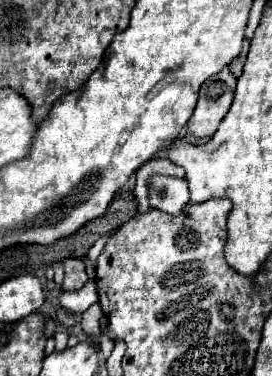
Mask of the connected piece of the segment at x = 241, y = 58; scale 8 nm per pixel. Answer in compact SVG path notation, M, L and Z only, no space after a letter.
M246 39L246 41L243 41L243 47L242 51L240 51L240 55L238 55L230 65L228 65L228 67L230 67L230 71L232 71L232 75L234 75L236 79L242 75L242 67L244 67L244 61L246 61L246 55L248 55L249 47L250 41Z

